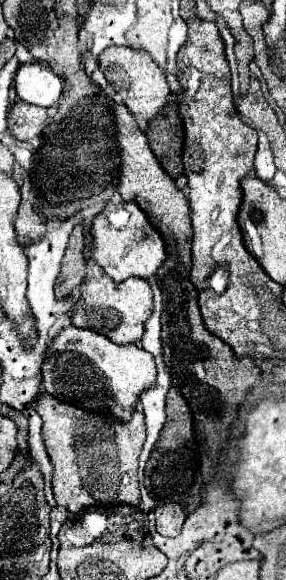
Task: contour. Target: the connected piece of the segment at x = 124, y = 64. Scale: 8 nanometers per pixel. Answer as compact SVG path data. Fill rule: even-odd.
M110 47L100 57L100 69L104 77L110 81L110 85L116 91L122 91L122 103L130 109L130 113L144 123L150 123L150 119L156 119L160 111L168 105L168 95L172 93L166 81L166 75L162 69L152 61L152 57L146 51L130 49L130 47Z

